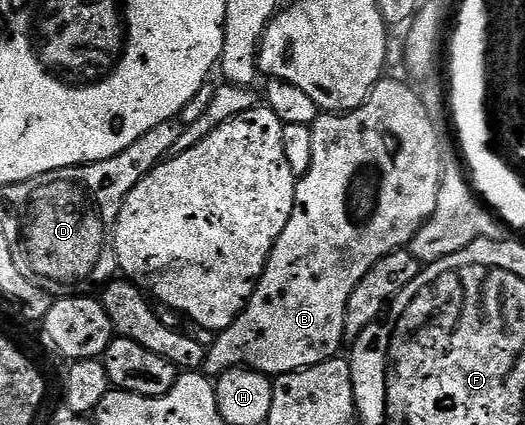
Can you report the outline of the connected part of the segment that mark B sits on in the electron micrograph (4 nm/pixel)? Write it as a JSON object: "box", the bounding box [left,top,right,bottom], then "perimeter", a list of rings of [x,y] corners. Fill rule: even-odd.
{"box":[204,77,444,377],"perimeter":[[[383,77],[379,79],[374,88],[370,90],[370,96],[366,98],[354,111],[345,113],[322,113],[318,120],[312,125],[312,165],[308,173],[304,173],[296,183],[294,188],[294,208],[292,217],[288,217],[288,225],[284,225],[284,233],[276,241],[272,253],[268,257],[266,267],[262,270],[262,275],[258,278],[258,283],[254,287],[252,297],[247,301],[246,308],[236,317],[236,321],[228,329],[217,332],[214,344],[209,344],[204,371],[207,376],[217,377],[226,371],[233,371],[236,367],[244,367],[251,371],[261,371],[263,375],[277,377],[287,375],[293,371],[303,371],[306,367],[311,367],[317,363],[323,363],[325,359],[335,358],[338,351],[344,344],[346,334],[346,306],[348,297],[352,297],[352,289],[388,253],[405,248],[410,239],[420,230],[422,224],[432,217],[436,209],[436,201],[440,193],[442,184],[442,173],[444,162],[442,163],[442,143],[438,140],[439,128],[429,119],[421,94],[415,92],[410,87],[405,87],[398,79]]]}

